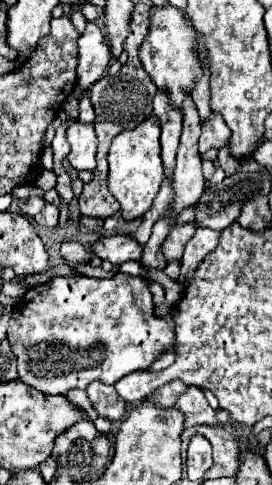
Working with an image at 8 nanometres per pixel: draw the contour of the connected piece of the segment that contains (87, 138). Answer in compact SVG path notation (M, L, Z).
M72 122L66 130L66 138L70 142L68 162L74 170L94 170L96 168L96 146L98 138L94 134L92 124Z

